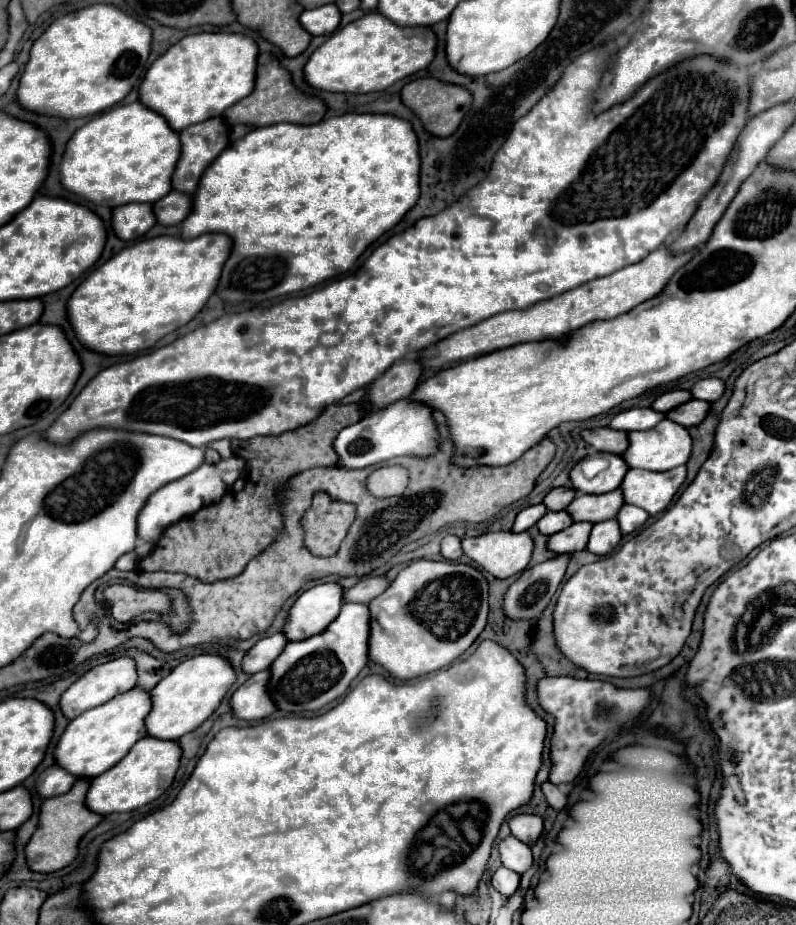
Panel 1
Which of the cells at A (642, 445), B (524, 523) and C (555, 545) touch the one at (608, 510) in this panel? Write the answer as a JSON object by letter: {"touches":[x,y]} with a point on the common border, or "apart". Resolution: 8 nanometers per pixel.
{"A":"apart","B":"apart","C":{"touches":[584,520]}}

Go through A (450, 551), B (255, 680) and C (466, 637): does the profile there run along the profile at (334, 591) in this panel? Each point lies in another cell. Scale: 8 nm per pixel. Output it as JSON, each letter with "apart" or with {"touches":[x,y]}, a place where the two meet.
{"A":"apart","B":"apart","C":"apart"}

